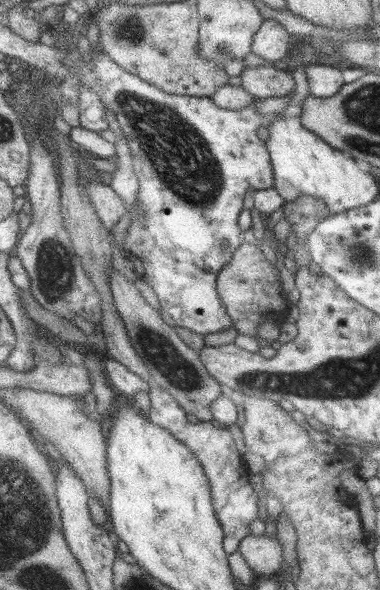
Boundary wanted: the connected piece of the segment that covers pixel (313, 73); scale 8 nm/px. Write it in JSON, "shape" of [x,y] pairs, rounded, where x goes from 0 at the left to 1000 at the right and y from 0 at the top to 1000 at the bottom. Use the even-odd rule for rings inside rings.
{"shape":[[[816,107],[789,120],[805,125],[816,161],[837,166],[868,166],[905,146],[897,117]]]}

